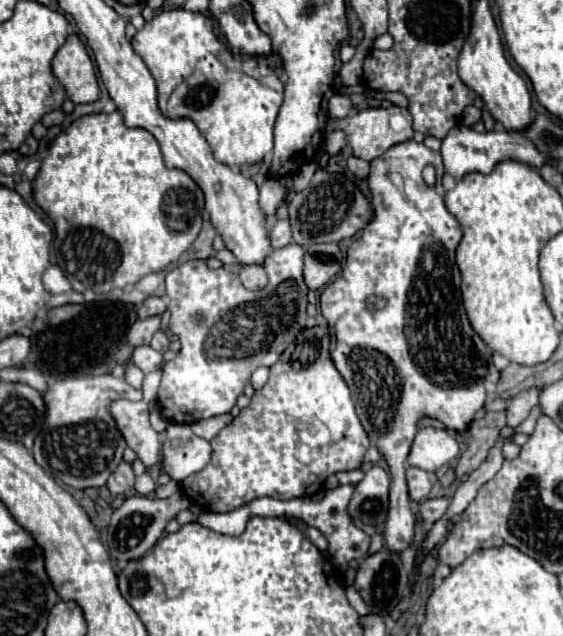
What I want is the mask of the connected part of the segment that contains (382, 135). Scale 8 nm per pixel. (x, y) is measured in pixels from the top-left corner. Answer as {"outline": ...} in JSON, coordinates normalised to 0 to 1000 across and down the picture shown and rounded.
{"outline":[[[696,165],[689,171],[654,168],[647,175],[618,181],[615,187],[590,190],[586,197],[590,197],[590,203],[607,203],[615,209],[615,225],[625,231],[629,244],[647,253],[661,253],[671,244],[679,244],[682,237],[689,237],[696,228],[732,219],[732,209],[735,209],[732,206],[732,184],[728,184],[725,171],[703,168],[703,165]]]}

